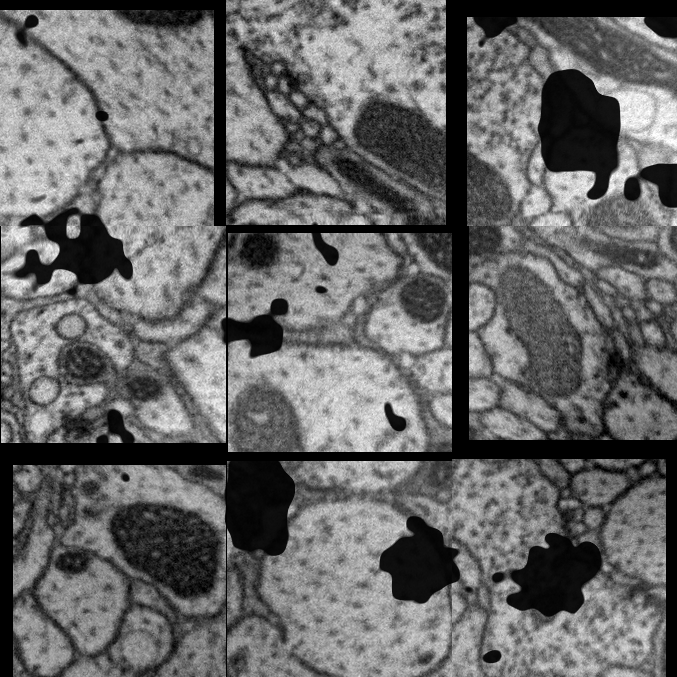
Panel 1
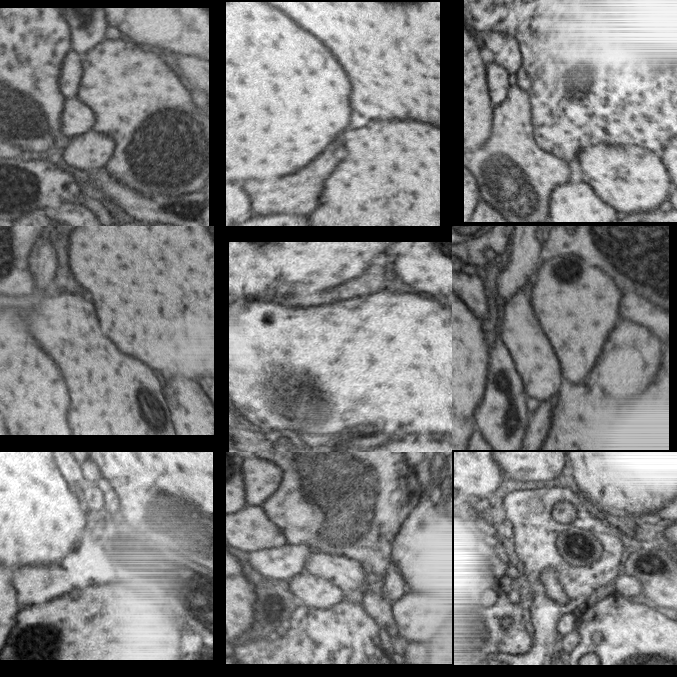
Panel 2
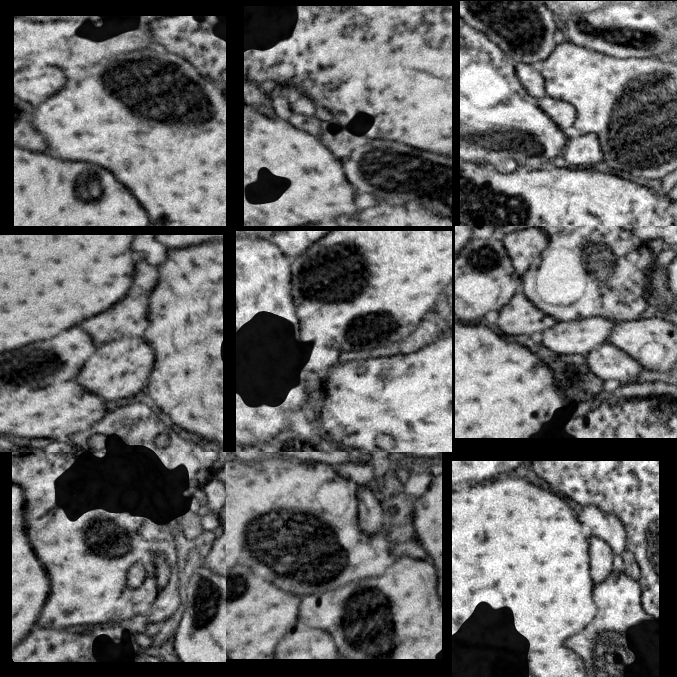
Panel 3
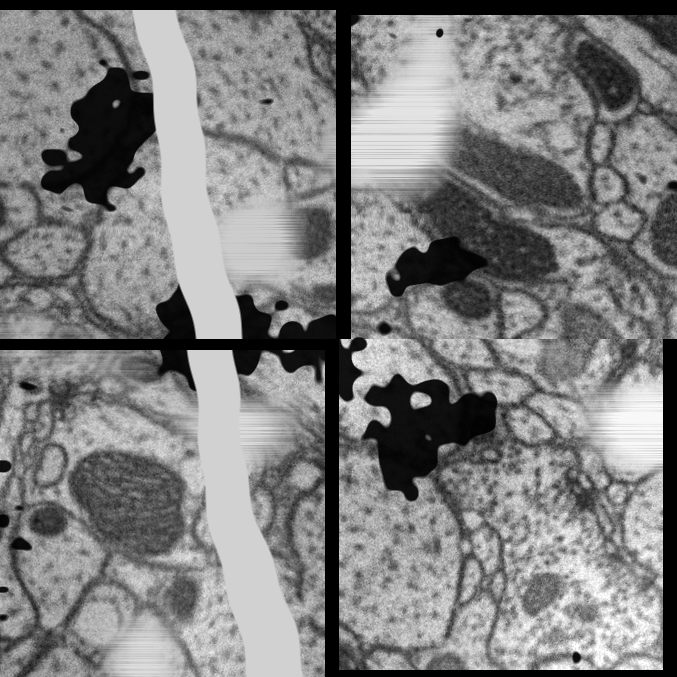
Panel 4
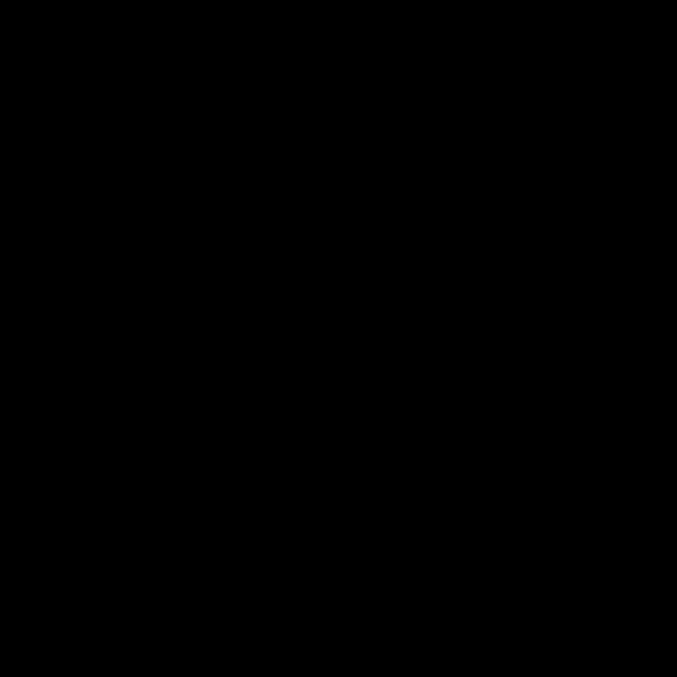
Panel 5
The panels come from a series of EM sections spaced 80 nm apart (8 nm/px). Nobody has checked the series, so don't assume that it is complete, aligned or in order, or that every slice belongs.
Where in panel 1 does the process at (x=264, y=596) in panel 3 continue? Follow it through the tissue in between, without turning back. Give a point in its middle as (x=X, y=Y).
(x=84, y=595)

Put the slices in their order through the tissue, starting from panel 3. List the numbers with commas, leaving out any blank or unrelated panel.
3, 4, 2, 1

